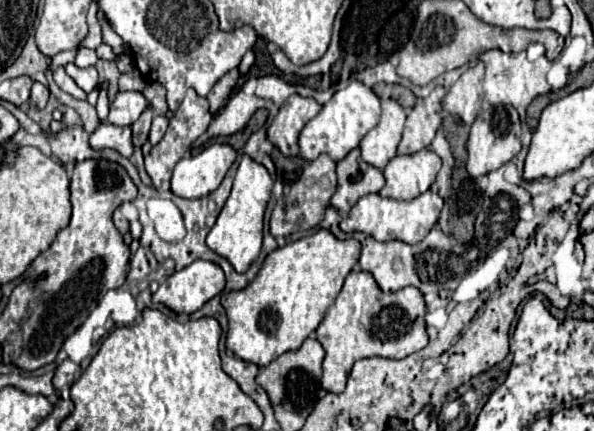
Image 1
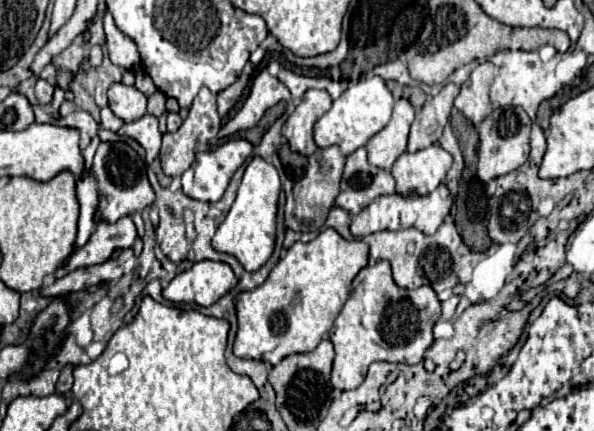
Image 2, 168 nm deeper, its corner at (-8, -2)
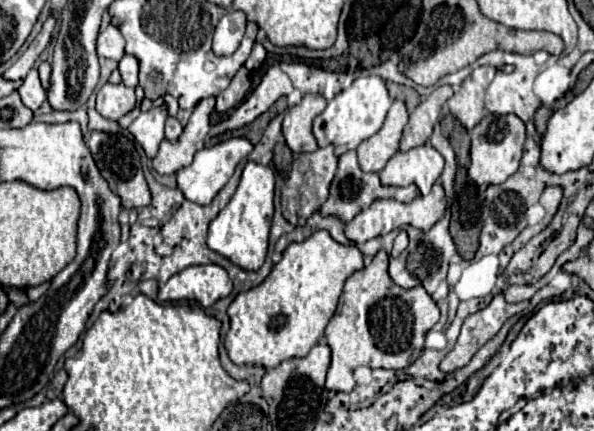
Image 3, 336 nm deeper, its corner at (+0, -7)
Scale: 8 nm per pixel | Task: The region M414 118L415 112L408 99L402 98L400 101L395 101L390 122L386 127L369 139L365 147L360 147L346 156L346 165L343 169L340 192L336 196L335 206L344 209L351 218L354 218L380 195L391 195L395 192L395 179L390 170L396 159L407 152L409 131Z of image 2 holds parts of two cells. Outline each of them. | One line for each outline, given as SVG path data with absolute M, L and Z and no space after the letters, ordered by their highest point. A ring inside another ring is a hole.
M408 99L395 101L390 122L366 142L366 157L370 165L391 170L396 159L407 152L409 131L414 118L415 112Z
M360 147L346 156L340 192L335 199L335 206L347 211L351 218L380 195L395 192L395 179L391 172L370 165L366 150L365 147Z

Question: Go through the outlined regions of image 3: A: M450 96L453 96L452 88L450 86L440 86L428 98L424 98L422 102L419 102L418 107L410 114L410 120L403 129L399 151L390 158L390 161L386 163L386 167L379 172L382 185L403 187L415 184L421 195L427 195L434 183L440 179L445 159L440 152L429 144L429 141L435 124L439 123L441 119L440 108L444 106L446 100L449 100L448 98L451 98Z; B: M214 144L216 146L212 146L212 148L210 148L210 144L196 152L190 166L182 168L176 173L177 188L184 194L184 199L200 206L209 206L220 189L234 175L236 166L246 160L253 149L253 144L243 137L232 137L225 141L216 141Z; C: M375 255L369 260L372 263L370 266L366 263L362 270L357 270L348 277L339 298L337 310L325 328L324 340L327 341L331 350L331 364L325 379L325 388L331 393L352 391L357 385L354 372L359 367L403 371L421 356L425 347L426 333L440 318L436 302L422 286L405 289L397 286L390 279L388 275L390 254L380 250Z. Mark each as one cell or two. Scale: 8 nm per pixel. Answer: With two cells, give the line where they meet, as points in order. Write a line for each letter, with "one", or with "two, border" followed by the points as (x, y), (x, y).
A: two, border (428, 143), (412, 147), (406, 151), (399, 151)
B: one
C: one

